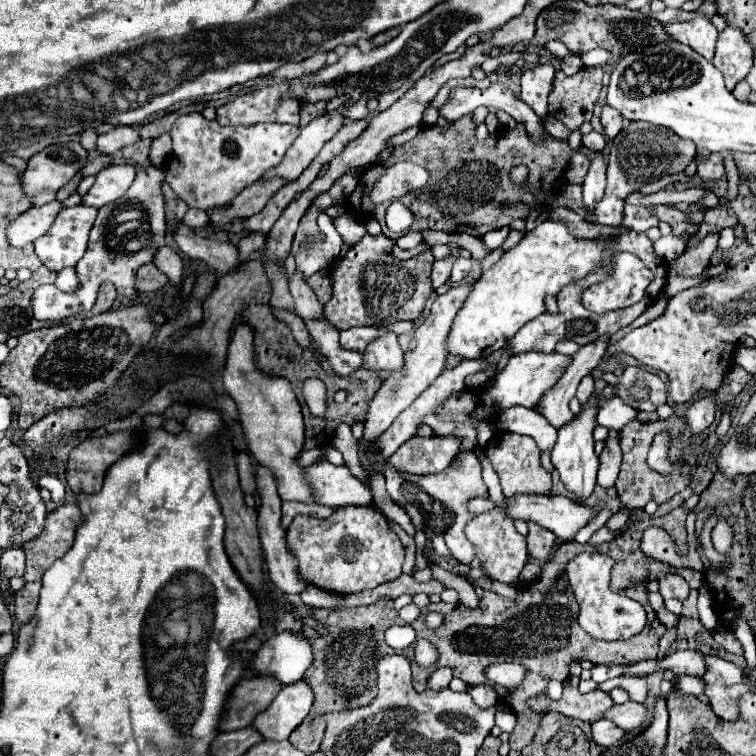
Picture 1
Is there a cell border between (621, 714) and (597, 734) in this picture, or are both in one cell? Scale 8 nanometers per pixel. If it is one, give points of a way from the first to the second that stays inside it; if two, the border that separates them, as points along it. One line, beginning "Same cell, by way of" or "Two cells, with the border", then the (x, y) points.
Two cells, with the border (603, 718), (613, 721), (618, 727), (620, 727), (620, 729), (625, 730), (625, 732)

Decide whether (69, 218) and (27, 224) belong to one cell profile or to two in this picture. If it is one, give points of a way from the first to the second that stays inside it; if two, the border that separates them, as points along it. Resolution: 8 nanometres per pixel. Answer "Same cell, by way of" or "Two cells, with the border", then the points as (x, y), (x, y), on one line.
Two cells, with the border (33, 243), (36, 239), (43, 237), (50, 231), (58, 213), (65, 209)

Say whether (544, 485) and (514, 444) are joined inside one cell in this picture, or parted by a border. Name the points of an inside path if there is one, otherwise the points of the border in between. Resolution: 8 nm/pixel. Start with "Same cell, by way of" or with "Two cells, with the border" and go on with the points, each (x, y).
Same cell, by way of (505, 463)

